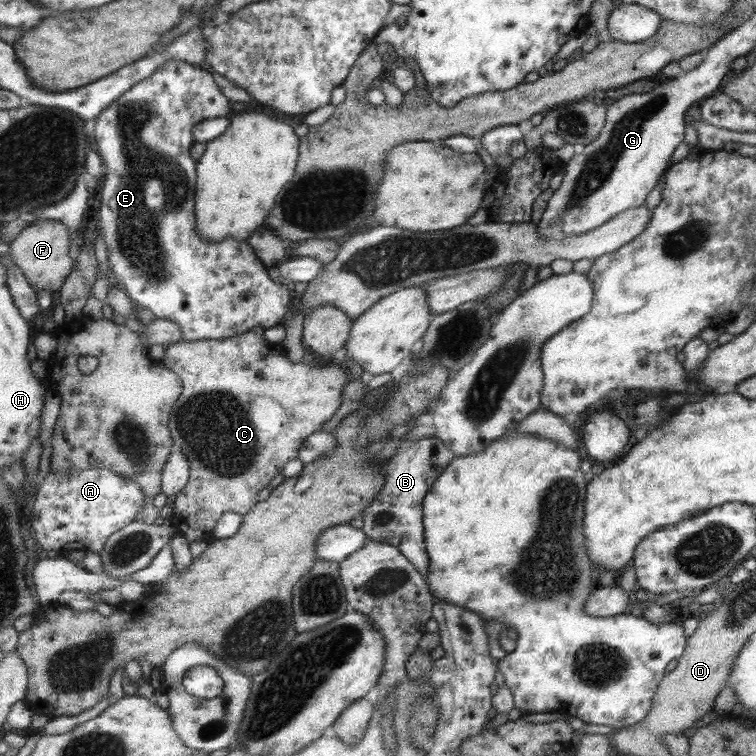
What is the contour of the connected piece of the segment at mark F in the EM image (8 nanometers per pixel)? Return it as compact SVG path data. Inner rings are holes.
M50 219L33 220L32 224L23 229L7 247L7 259L11 259L21 270L25 281L33 290L57 290L65 276L71 270L69 257L69 232L61 222Z

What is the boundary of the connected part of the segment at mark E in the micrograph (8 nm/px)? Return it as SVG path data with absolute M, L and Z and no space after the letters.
M169 59L163 65L157 67L151 76L143 81L136 82L135 85L127 89L121 96L115 98L109 106L101 110L101 114L93 120L95 130L93 138L97 144L97 152L101 156L103 168L103 187L101 188L101 208L99 208L99 230L103 235L103 242L106 246L106 256L108 267L113 272L116 282L125 290L127 296L133 300L135 305L147 308L156 318L165 319L179 326L180 338L182 341L209 341L222 340L230 337L237 337L239 334L247 333L253 327L262 329L277 326L281 318L287 312L289 304L289 294L285 285L277 286L270 276L267 276L263 264L255 258L253 248L249 247L246 242L234 240L233 238L223 238L220 242L206 242L197 232L197 219L195 216L195 188L196 188L196 162L191 158L189 151L195 140L193 139L193 126L205 119L217 117L226 117L225 112L229 110L229 101L215 86L211 80L211 73L203 72L203 68L195 68L192 63L183 62L181 59Z

